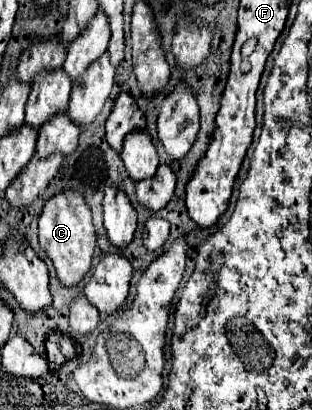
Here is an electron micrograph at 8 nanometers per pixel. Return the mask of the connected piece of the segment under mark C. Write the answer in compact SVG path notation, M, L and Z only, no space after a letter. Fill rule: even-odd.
M63 191L45 203L43 213L39 217L39 245L41 249L45 249L47 257L51 259L61 285L75 287L89 273L93 251L95 251L95 227L91 223L91 211L87 203L81 199L81 195L77 195L77 191Z

